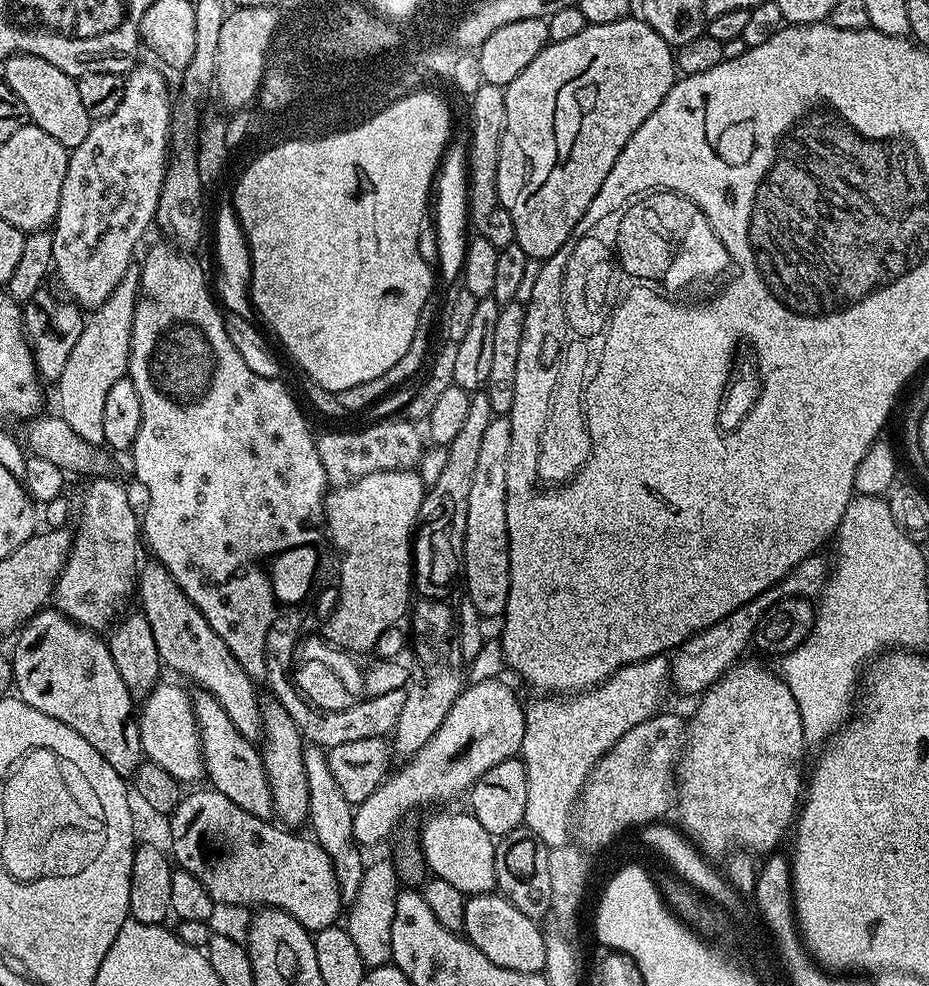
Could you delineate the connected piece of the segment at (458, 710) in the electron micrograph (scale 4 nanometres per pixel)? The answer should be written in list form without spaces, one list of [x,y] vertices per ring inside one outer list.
[[[480,680],[477,684],[469,683],[459,698],[450,706],[450,714],[446,714],[446,722],[438,726],[434,738],[418,750],[418,754],[407,757],[400,769],[393,771],[366,798],[361,804],[355,805],[352,813],[352,838],[357,845],[376,844],[379,840],[384,840],[391,834],[396,826],[396,822],[411,808],[418,808],[422,804],[436,804],[439,800],[452,800],[455,796],[467,793],[498,762],[506,762],[513,759],[519,753],[524,737],[524,713],[525,705],[520,705],[518,697],[512,693],[512,688],[508,684],[503,684],[500,680]]]

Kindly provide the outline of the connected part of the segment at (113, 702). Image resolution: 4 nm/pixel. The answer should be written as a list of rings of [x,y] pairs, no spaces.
[[[48,606],[29,617],[23,625],[20,641],[16,644],[16,653],[11,653],[12,679],[14,692],[19,699],[28,703],[29,708],[42,710],[42,714],[50,714],[50,718],[58,718],[70,730],[78,730],[102,758],[114,766],[114,770],[122,777],[135,777],[138,766],[142,763],[144,751],[140,741],[140,726],[137,713],[134,711],[132,691],[122,682],[122,674],[118,674],[118,666],[114,666],[114,658],[110,654],[107,643],[100,640],[91,628],[82,628],[75,624],[69,616],[63,616],[55,607]]]

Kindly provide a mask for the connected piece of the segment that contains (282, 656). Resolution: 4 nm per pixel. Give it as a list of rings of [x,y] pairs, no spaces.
[[[288,608],[281,611],[272,620],[270,630],[266,634],[266,674],[264,680],[271,695],[294,718],[300,735],[311,745],[325,750],[334,746],[343,746],[345,742],[358,742],[364,738],[375,736],[387,737],[398,722],[398,714],[402,714],[402,702],[406,702],[404,688],[395,688],[381,696],[368,696],[361,699],[359,704],[346,710],[322,710],[315,708],[310,701],[300,695],[291,675],[292,665],[296,659],[296,649],[301,643],[300,616],[294,609]]]

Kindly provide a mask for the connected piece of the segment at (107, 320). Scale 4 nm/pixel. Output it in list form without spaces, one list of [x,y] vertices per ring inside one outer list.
[[[130,270],[122,282],[114,286],[110,298],[106,298],[106,302],[85,319],[82,334],[78,342],[74,342],[74,350],[70,350],[70,358],[66,358],[66,370],[62,370],[58,381],[58,415],[79,438],[84,438],[88,443],[104,444],[102,418],[106,411],[106,394],[110,394],[110,386],[114,386],[114,382],[127,377],[130,334],[134,326],[136,302],[140,297],[139,271]]]

